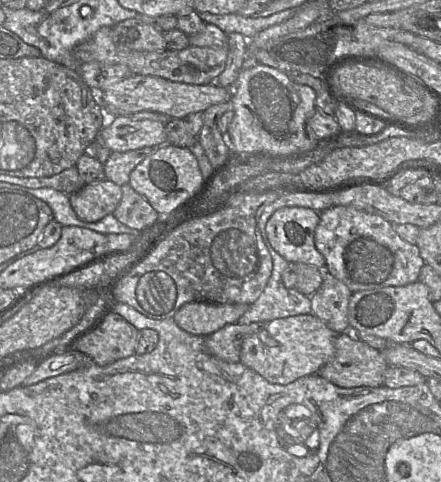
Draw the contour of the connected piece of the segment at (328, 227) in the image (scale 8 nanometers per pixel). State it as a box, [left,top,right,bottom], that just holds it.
[315,205,425,292]

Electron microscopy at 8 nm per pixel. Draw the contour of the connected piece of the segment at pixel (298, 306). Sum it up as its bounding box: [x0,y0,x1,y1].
[237,249,311,324]

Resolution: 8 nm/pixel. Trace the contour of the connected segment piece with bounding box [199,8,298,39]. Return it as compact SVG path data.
M298 8L286 9L268 17L250 18L236 14L199 13L203 22L219 27L227 35L238 33L251 39L270 26L280 24L291 18Z

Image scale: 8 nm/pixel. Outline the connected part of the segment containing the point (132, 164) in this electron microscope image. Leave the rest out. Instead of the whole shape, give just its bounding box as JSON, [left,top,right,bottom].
[104,147,159,186]

